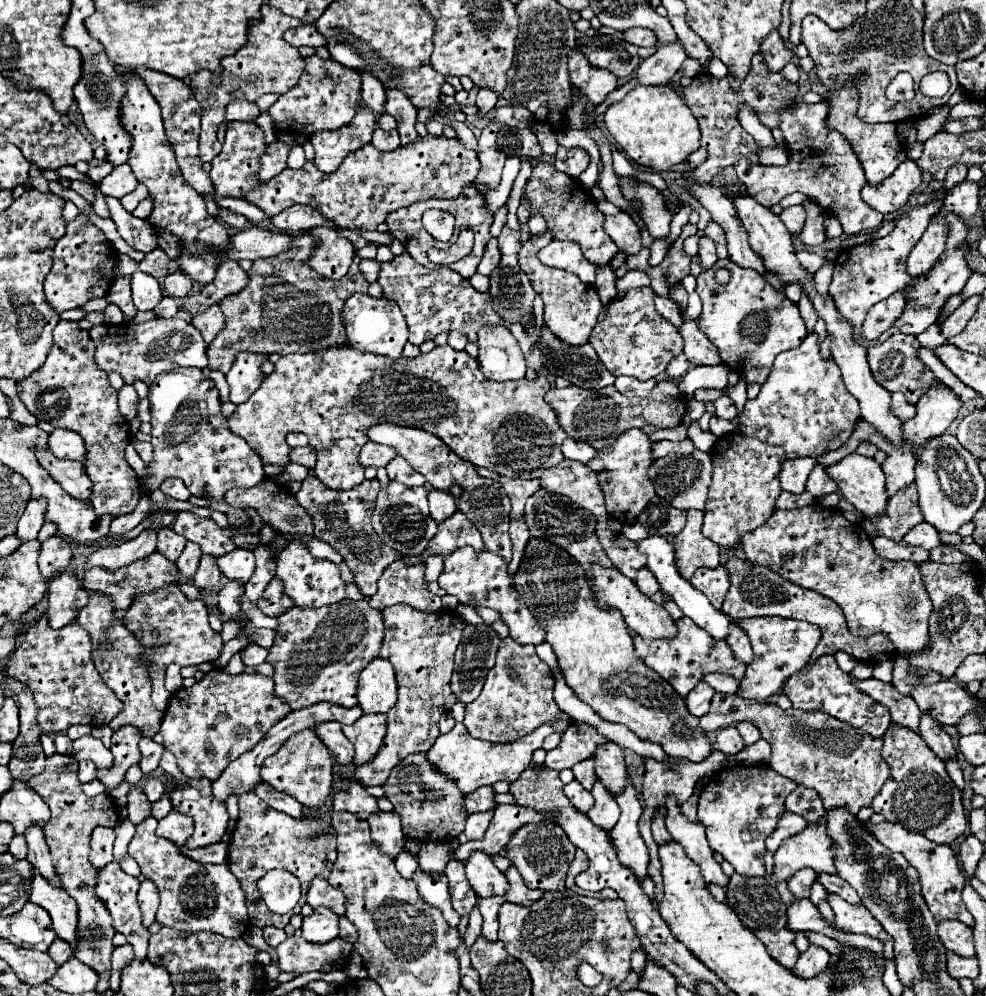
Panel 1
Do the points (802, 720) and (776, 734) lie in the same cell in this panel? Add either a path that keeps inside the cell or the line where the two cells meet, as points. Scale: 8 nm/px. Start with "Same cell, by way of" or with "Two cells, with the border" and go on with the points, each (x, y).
Same cell, by way of (790, 732)

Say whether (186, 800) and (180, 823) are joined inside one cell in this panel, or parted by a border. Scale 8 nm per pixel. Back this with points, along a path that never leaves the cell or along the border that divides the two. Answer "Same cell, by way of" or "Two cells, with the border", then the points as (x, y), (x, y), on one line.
Two cells, with the border (173, 805), (179, 808), (179, 811), (189, 814), (194, 821), (193, 834), (187, 839), (184, 847)

